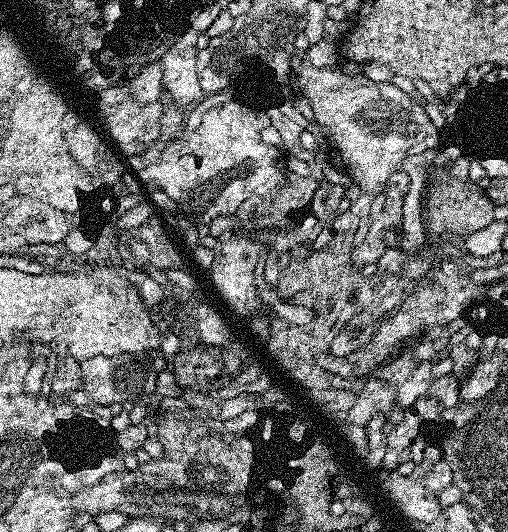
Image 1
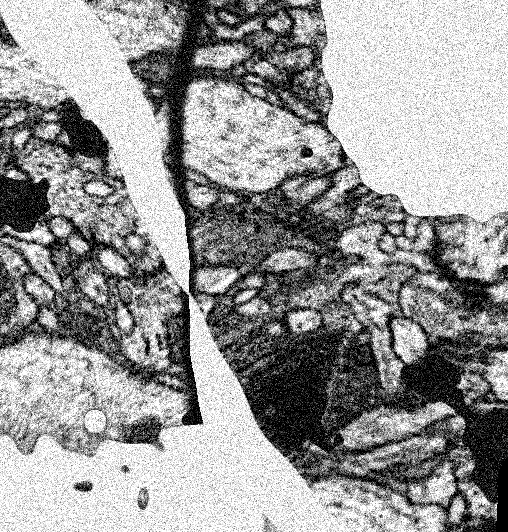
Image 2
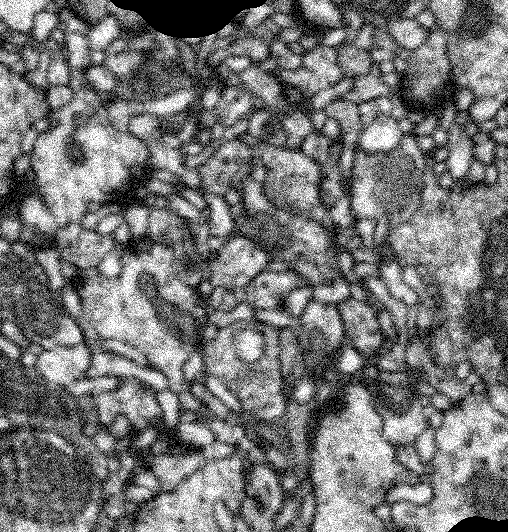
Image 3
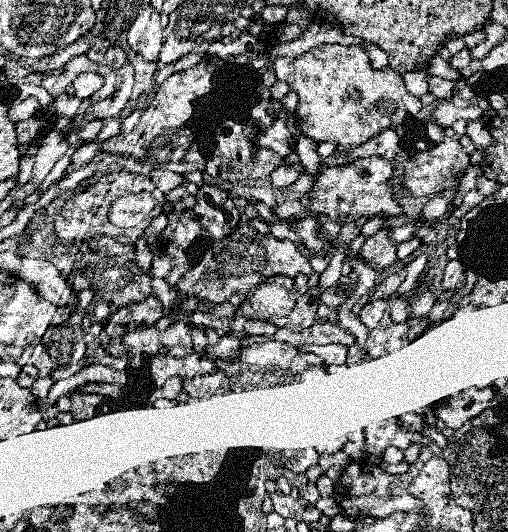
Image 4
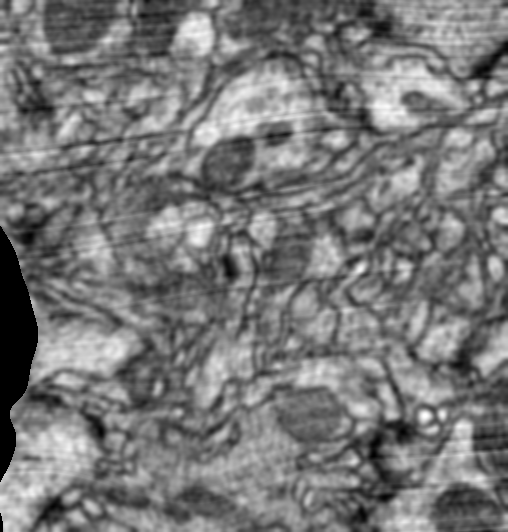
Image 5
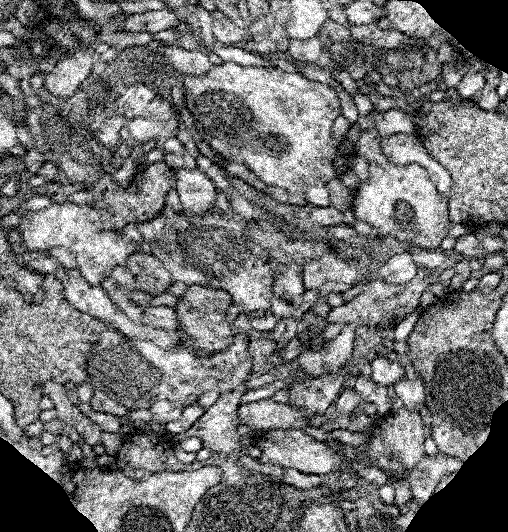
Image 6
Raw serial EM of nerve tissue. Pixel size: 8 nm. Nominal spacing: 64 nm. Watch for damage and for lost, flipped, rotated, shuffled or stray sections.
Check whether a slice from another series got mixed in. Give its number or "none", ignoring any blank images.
2

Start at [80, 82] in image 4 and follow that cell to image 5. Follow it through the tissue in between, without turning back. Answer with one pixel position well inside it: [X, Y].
[143, 92]

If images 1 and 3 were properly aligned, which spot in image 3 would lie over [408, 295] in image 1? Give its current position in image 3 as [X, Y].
[242, 90]

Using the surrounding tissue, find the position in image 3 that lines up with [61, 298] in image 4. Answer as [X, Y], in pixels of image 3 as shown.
[344, 402]

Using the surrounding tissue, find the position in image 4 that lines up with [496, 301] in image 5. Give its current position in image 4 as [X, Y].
[443, 303]

